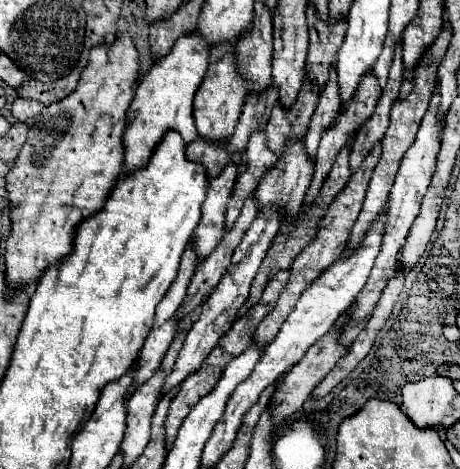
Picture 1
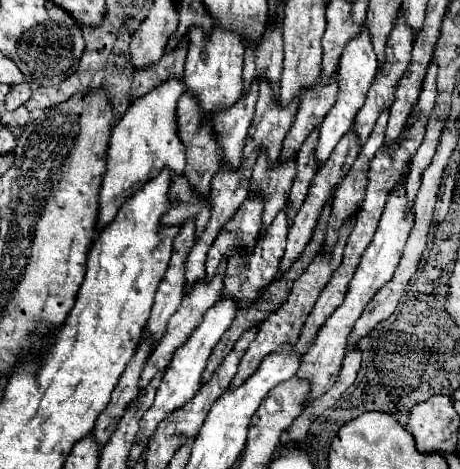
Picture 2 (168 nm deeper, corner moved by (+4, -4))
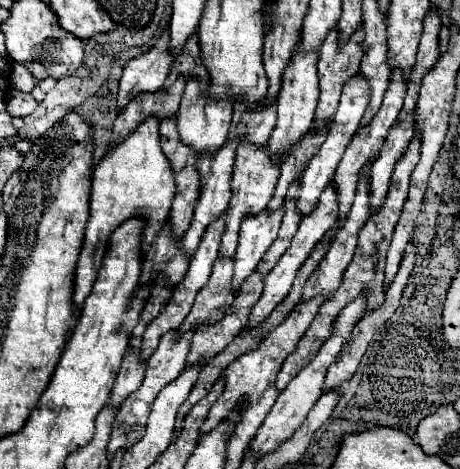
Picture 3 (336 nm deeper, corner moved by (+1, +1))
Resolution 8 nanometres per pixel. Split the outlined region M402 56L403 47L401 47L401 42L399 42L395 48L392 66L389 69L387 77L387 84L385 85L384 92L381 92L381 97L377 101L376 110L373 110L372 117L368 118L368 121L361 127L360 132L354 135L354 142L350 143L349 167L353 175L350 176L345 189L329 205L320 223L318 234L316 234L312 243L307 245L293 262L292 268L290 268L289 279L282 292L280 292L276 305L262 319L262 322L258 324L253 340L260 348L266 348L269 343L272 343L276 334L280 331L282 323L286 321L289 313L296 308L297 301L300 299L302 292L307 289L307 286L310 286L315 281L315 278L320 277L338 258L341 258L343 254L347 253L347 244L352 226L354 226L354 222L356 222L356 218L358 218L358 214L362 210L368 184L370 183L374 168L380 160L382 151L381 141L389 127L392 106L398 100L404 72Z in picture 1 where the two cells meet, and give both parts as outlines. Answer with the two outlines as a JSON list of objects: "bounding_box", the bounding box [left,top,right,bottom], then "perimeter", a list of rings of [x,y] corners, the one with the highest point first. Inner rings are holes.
[{"bounding_box":[349,42,404,174],"perimeter":[[[399,42],[395,48],[387,84],[377,101],[376,110],[373,110],[372,117],[368,118],[368,121],[361,127],[360,132],[354,135],[354,142],[350,143],[349,167],[350,172],[353,174],[362,165],[364,158],[368,156],[371,149],[382,141],[389,127],[391,109],[394,106],[394,102],[398,100],[400,86],[403,81],[404,66],[402,56],[403,47]]]},{"bounding_box":[253,142,382,348],"perimeter":[[[379,142],[371,149],[368,156],[364,158],[358,170],[350,176],[350,180],[348,180],[345,189],[342,190],[339,196],[336,196],[335,201],[332,201],[332,204],[329,205],[320,223],[318,234],[316,234],[312,243],[307,245],[307,247],[303,249],[303,252],[300,252],[300,255],[296,257],[292,268],[290,268],[289,279],[284,289],[282,289],[282,292],[280,292],[276,305],[273,306],[272,311],[262,319],[262,322],[258,324],[258,328],[254,333],[253,340],[260,348],[266,348],[269,343],[272,343],[276,334],[280,331],[282,323],[286,321],[289,313],[296,308],[297,301],[300,299],[302,292],[307,289],[307,286],[310,286],[311,283],[315,281],[315,278],[320,277],[338,258],[341,258],[343,254],[347,253],[347,244],[352,226],[354,226],[354,222],[356,222],[356,218],[358,218],[358,214],[362,210],[368,184],[370,183],[374,168],[380,160],[381,151],[382,146],[381,142]]]}]

